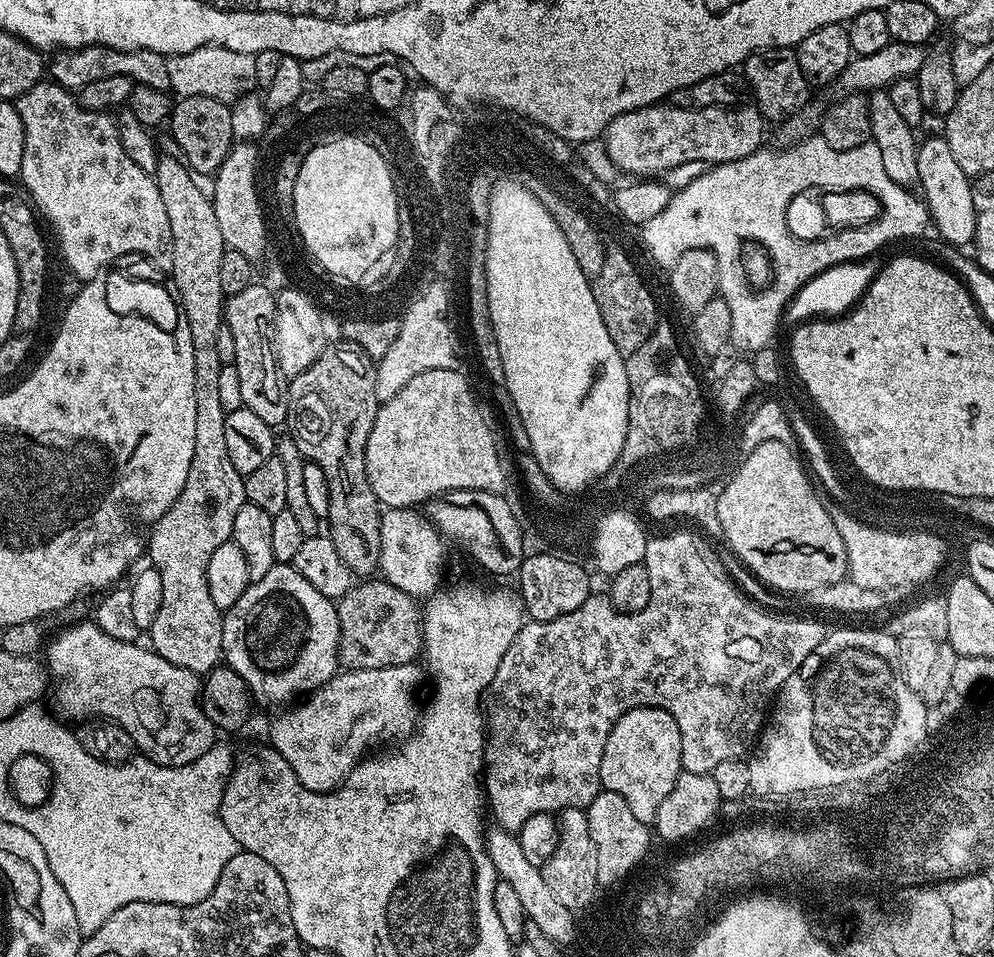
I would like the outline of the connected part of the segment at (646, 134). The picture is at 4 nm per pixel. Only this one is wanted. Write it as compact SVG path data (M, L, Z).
M668 102L651 104L649 108L635 108L626 114L622 114L618 118L614 118L611 122L609 122L606 131L603 133L602 139L606 150L609 152L610 162L613 163L613 166L619 169L621 173L626 174L626 172L629 172L629 177L632 178L656 178L663 174L666 170L670 170L682 162L694 162L695 160L701 160L705 166L734 162L735 160L741 160L750 154L759 152L762 145L765 143L764 127L766 127L766 121L764 117L760 115L760 109L755 106L749 106L749 108L744 107L745 106L729 106L727 108L678 108Z

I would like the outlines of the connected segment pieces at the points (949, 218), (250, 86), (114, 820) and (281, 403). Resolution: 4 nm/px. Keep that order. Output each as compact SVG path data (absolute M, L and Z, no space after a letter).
M936 134L929 140L921 139L919 141L917 147L917 178L919 180L918 192L920 190L919 195L922 197L922 203L930 217L931 227L932 224L936 227L935 235L947 244L955 246L971 245L976 229L976 213L978 211L978 203L976 204L975 198L972 197L973 181L958 166L958 160L954 158L954 154L950 154L950 146L945 142L943 135Z
M203 44L198 50L167 57L166 74L170 74L168 88L177 97L205 96L231 105L233 101L251 93L257 87L254 60L254 55L250 52L226 50L217 44Z
M223 742L213 744L210 750L206 750L206 754L202 754L198 758L194 758L194 762L182 766L156 764L147 758L133 758L126 762L126 770L128 770L126 784L92 784L92 790L86 784L86 790L88 790L86 796L70 794L70 798L68 798L70 800L70 802L66 802L68 820L42 818L40 834L38 834L42 854L46 854L46 862L50 862L50 870L56 873L62 890L66 890L66 898L70 898L70 906L74 906L74 918L78 918L81 933L87 934L98 930L98 926L102 926L102 922L106 922L106 918L110 918L110 914L114 914L114 910L122 910L122 906L126 906L130 902L193 904L202 902L202 898L206 898L206 894L210 894L210 890L214 890L222 870L226 870L226 862L230 862L230 858L234 858L234 854L238 850L235 834L224 825L224 820L220 817L220 803L226 800L228 779L232 777L233 767L234 755L232 756L231 750Z
M260 282L238 290L238 294L224 301L223 323L234 334L234 361L238 378L242 382L242 402L244 407L254 410L262 422L273 426L283 425L288 418L288 401L282 398L282 377L276 366L274 347L274 325L276 322L276 297Z

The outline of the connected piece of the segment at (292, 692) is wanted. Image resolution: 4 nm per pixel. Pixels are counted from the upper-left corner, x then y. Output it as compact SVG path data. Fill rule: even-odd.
M275 563L258 581L249 583L248 589L224 613L222 626L222 660L235 670L238 678L246 682L249 692L264 704L287 705L330 682L341 667L340 627L337 601L326 598L314 590L302 574L291 564Z

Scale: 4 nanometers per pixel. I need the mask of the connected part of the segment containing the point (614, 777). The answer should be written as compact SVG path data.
M635 708L614 722L610 738L606 738L606 750L602 750L600 786L605 792L622 794L626 806L638 822L651 825L658 814L658 806L674 790L674 782L682 771L682 738L678 722L670 718L664 708Z

